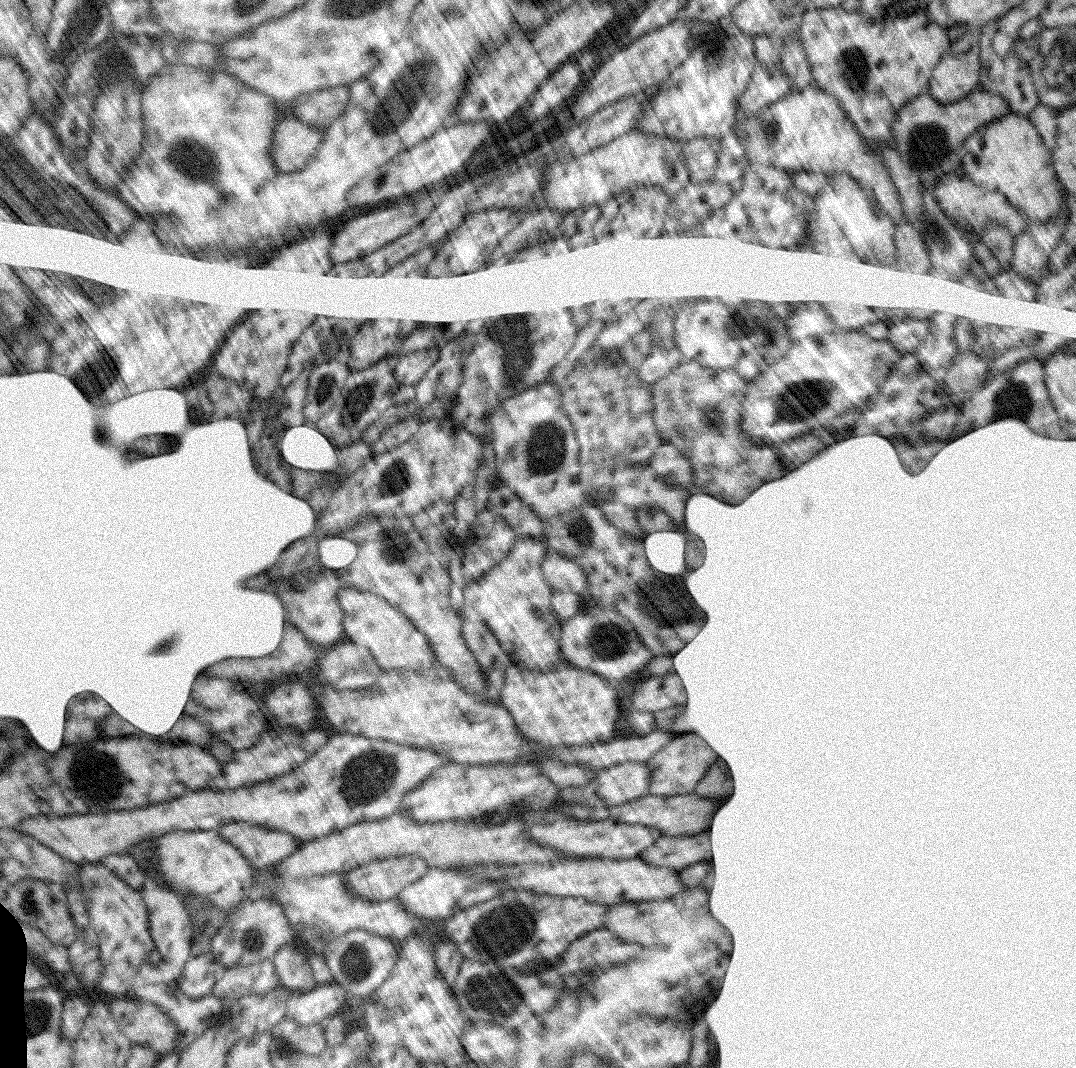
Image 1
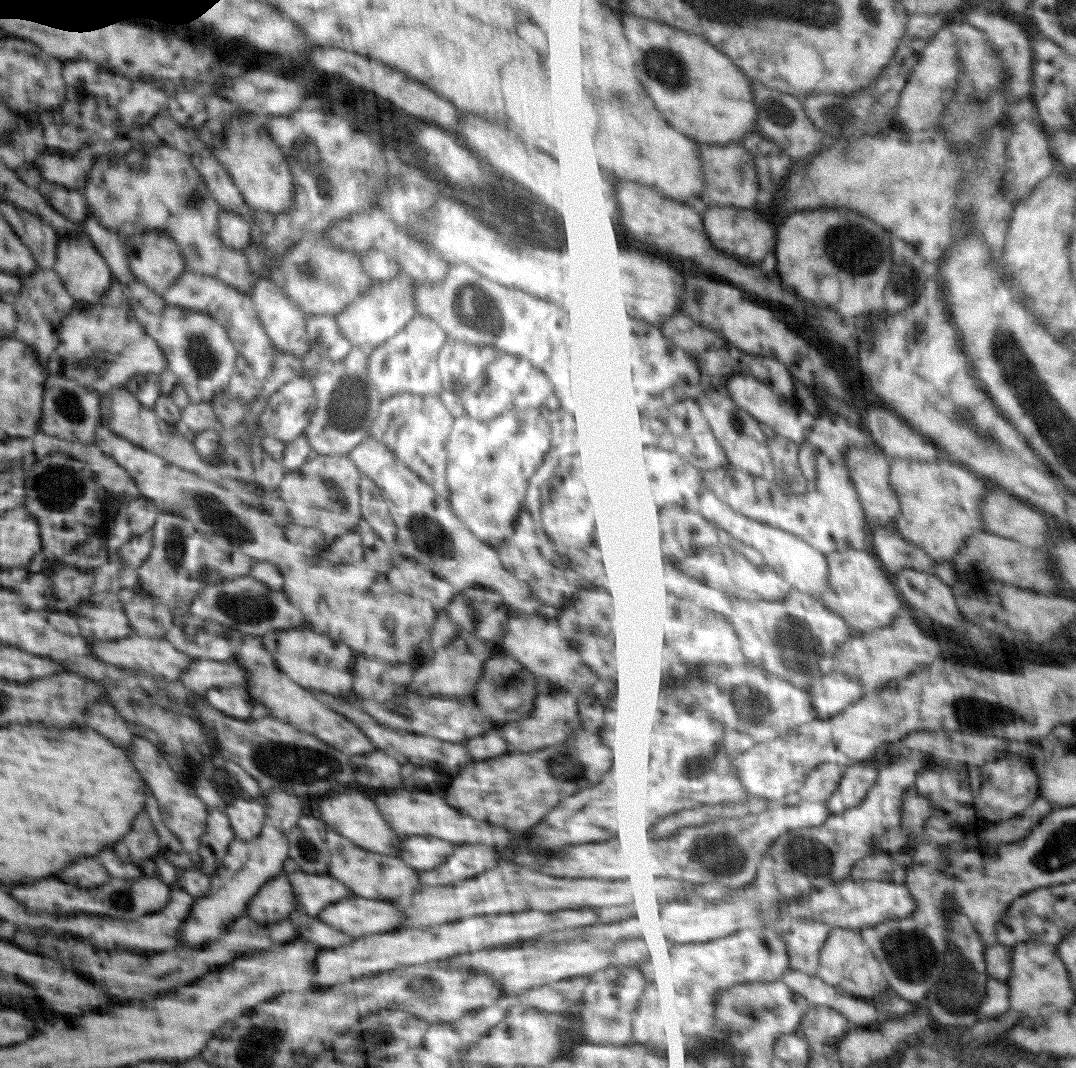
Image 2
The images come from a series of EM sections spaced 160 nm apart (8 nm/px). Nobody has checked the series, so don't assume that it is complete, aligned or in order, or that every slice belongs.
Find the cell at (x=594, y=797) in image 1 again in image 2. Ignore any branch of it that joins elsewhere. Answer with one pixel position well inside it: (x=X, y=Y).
(x=423, y=854)

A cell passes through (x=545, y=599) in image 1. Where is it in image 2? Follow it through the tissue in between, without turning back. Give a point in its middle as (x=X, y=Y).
(x=537, y=642)

